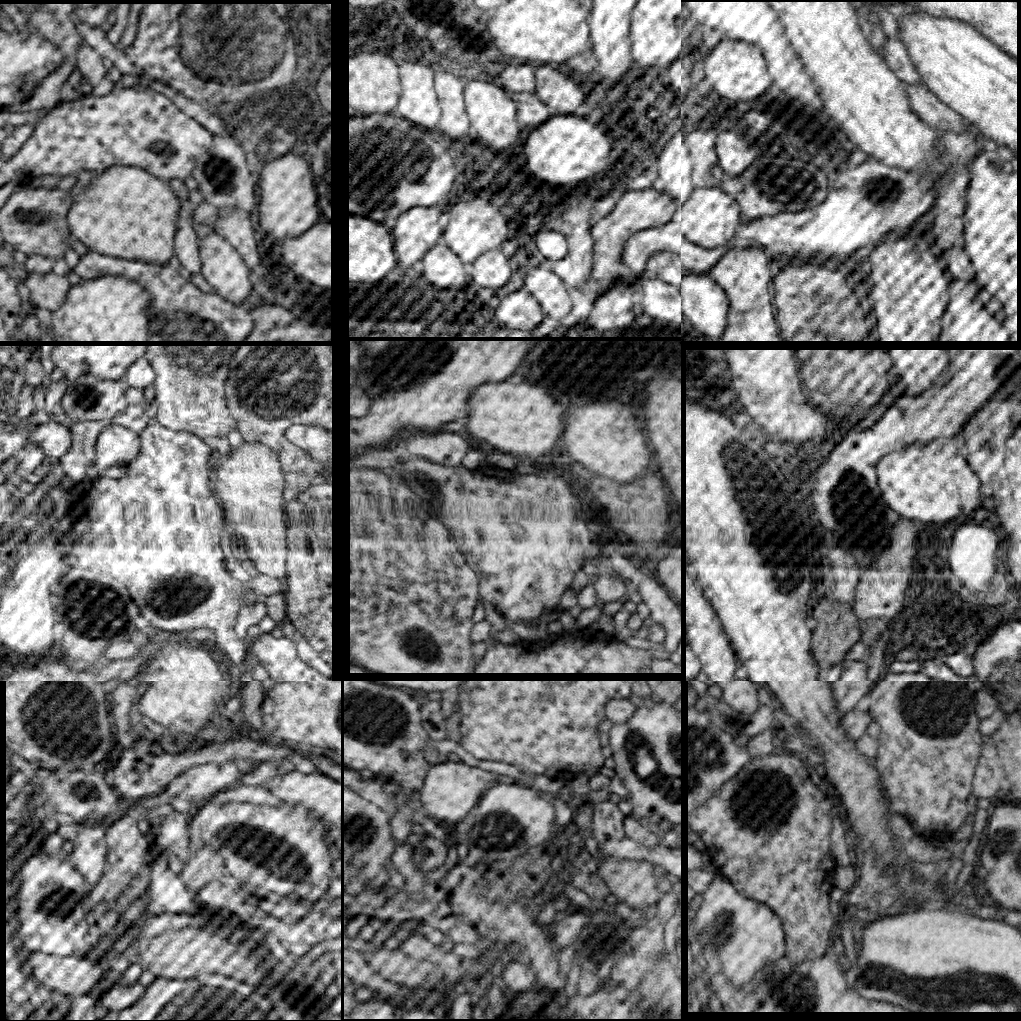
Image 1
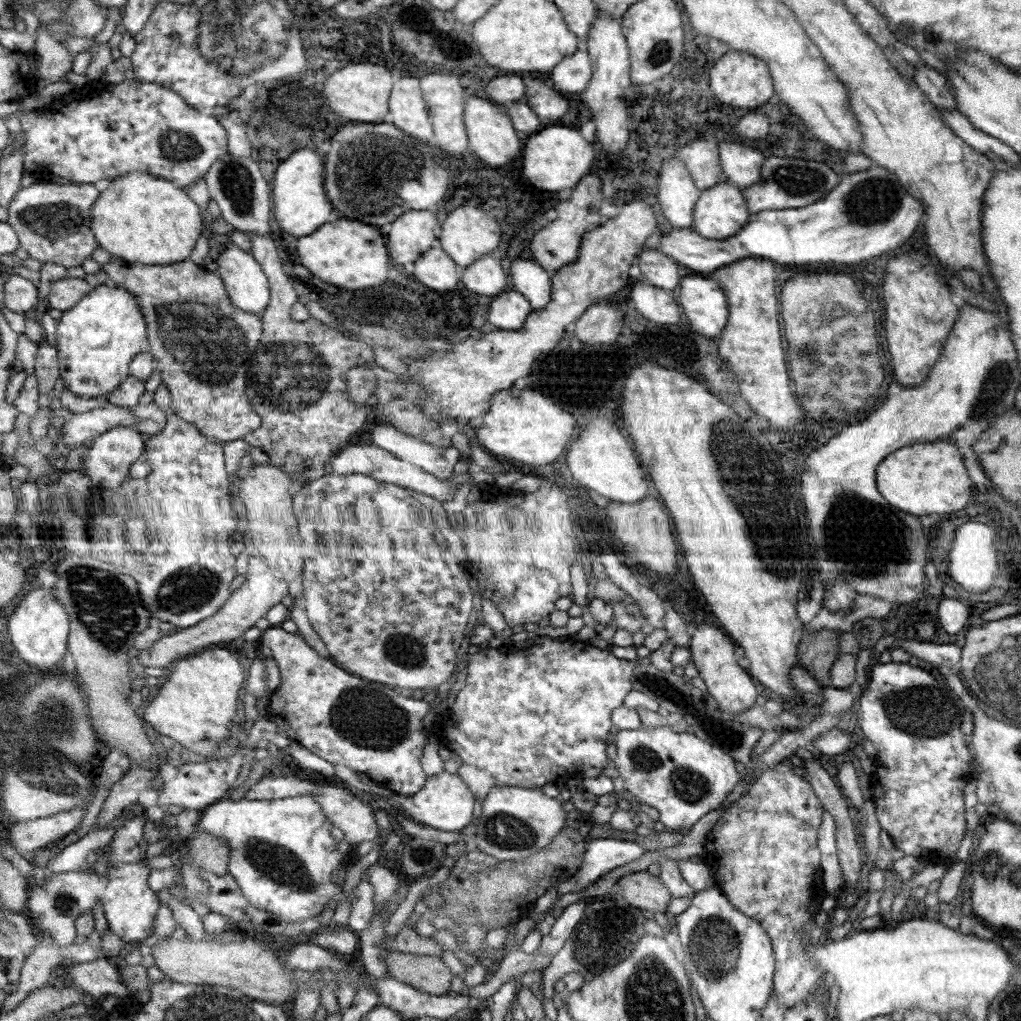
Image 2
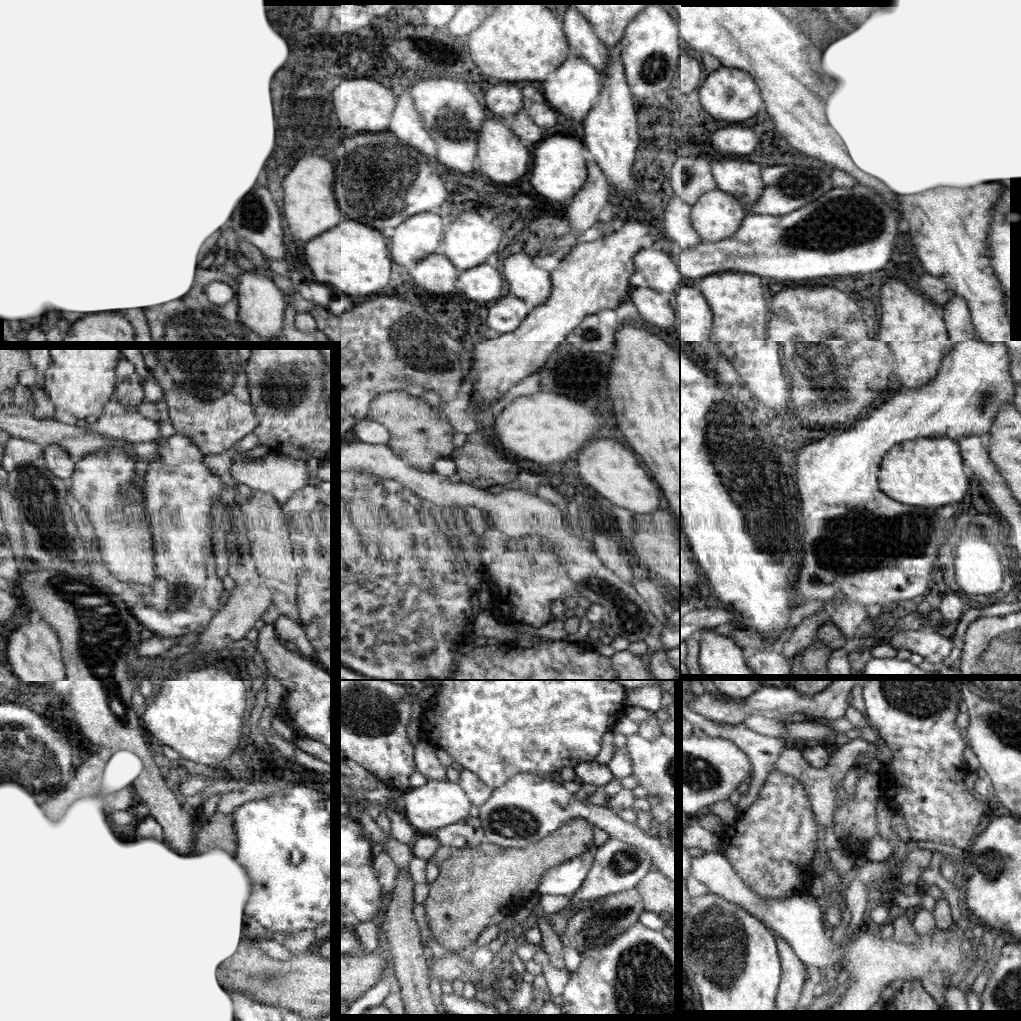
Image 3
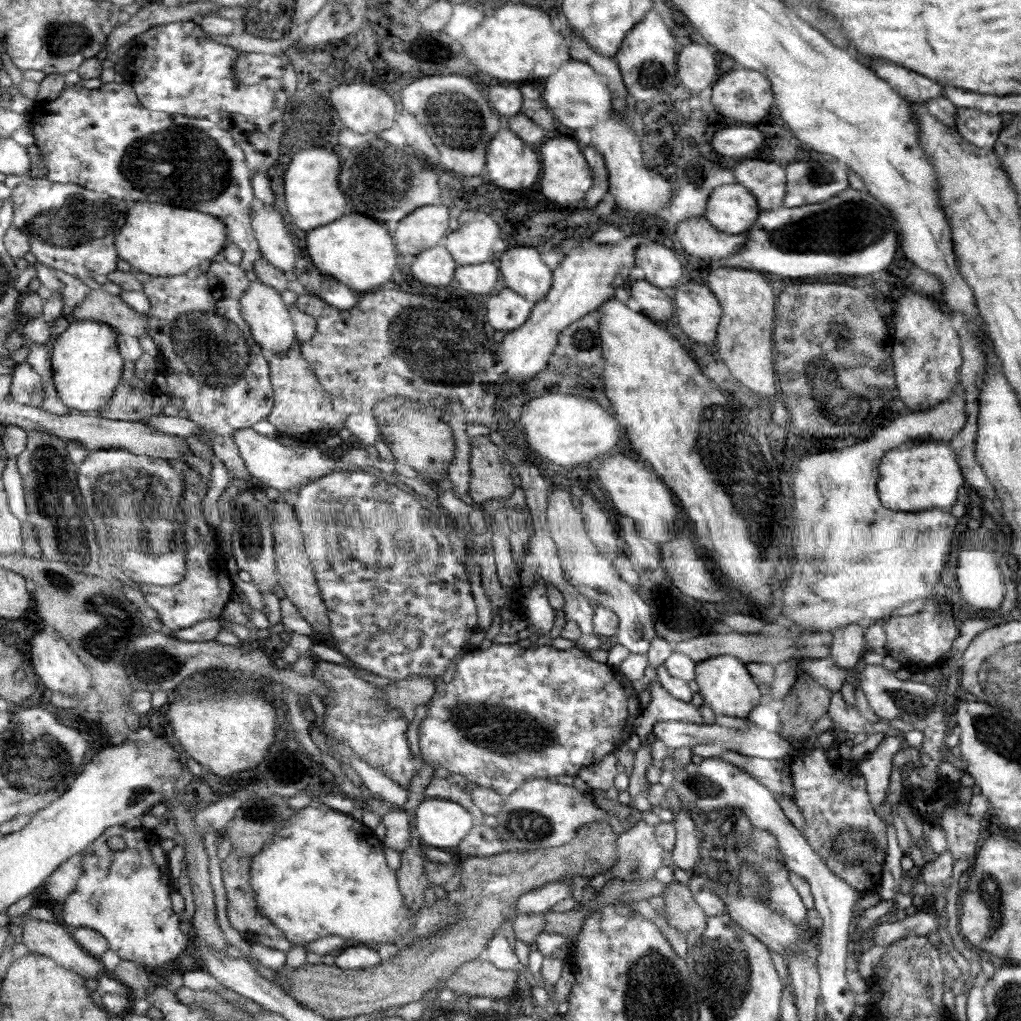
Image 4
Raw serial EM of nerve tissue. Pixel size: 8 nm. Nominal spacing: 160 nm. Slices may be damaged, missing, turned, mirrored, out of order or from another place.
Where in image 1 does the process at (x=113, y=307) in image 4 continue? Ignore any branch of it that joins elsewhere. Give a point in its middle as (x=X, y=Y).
(x=51, y=292)

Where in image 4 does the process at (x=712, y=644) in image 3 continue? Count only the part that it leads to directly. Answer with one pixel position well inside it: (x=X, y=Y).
(x=724, y=685)

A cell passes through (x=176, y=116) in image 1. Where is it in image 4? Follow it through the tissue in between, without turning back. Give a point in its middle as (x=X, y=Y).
(x=104, y=139)

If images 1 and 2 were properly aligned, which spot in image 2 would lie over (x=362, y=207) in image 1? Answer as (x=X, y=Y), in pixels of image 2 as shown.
(x=354, y=211)

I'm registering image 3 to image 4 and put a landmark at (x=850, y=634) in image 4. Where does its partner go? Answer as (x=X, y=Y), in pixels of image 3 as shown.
(x=850, y=627)

